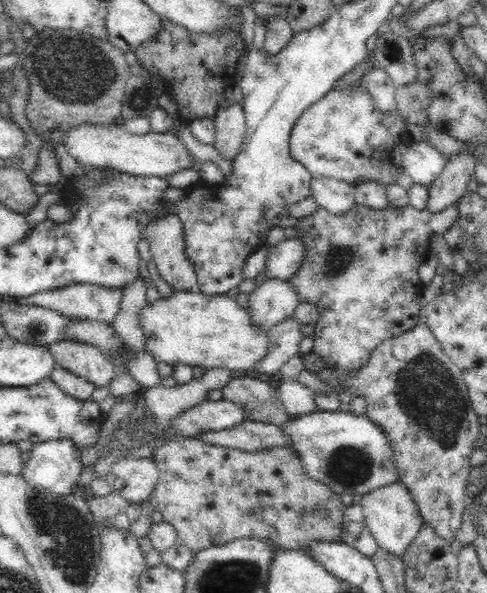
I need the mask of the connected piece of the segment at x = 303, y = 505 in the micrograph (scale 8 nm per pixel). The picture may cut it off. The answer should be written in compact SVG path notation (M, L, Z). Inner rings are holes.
M195 437L166 442L154 449L152 458L159 468L160 477L147 501L162 513L165 522L177 530L176 541L194 552L242 537L263 539L267 544L284 550L303 550L317 540L341 541L346 505L330 487L307 476L301 458L292 448L277 446L261 451L241 451L211 445ZM267 507L277 513L273 525L263 519Z

